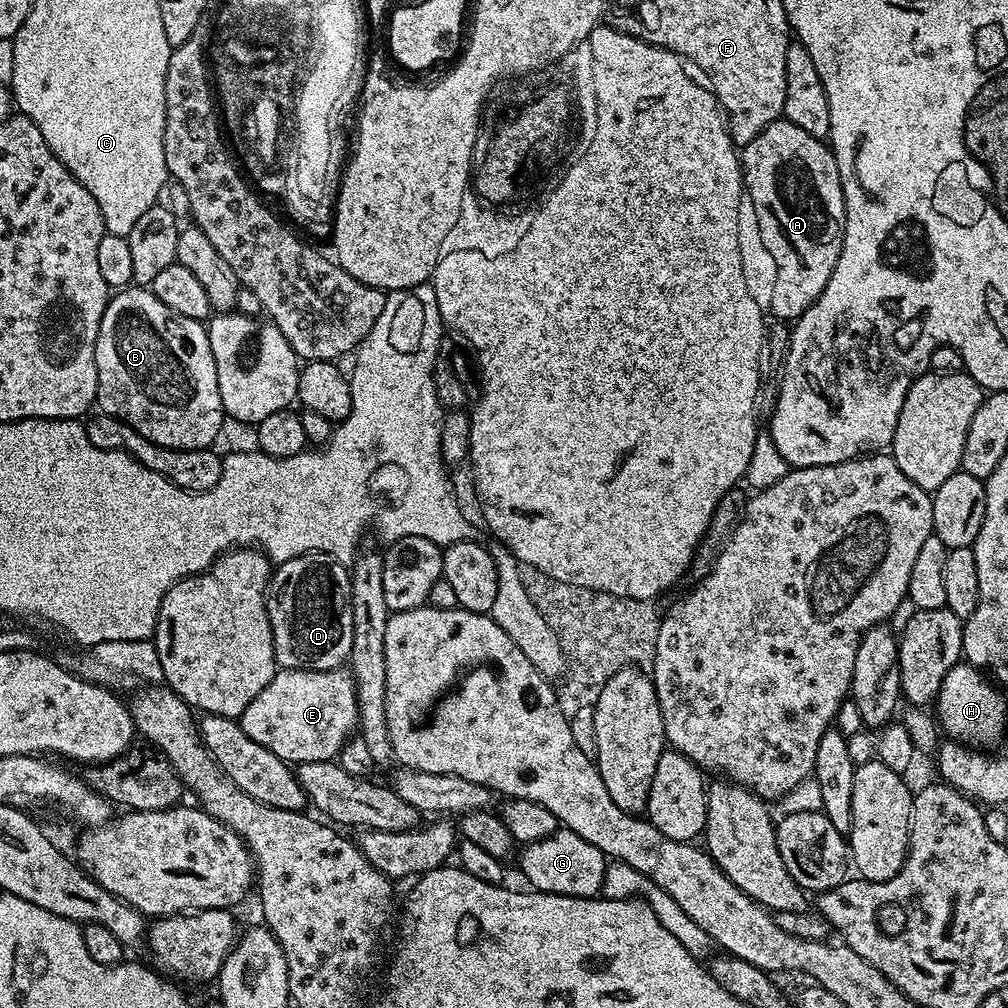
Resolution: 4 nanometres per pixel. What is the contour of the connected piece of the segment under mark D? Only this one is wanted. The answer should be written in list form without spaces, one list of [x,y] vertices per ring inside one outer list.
[[[321,552],[290,558],[268,581],[268,617],[280,668],[325,672],[347,661],[354,638],[352,578],[349,569]]]

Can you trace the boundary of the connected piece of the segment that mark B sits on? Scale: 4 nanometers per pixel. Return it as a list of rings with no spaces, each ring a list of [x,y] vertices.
[[[129,286],[109,299],[102,314],[96,339],[98,390],[95,407],[110,414],[126,426],[138,430],[142,438],[150,438],[158,446],[174,450],[212,448],[224,428],[226,417],[222,394],[218,394],[218,370],[210,350],[208,329],[201,321],[174,314],[170,306],[162,306],[148,286]]]

